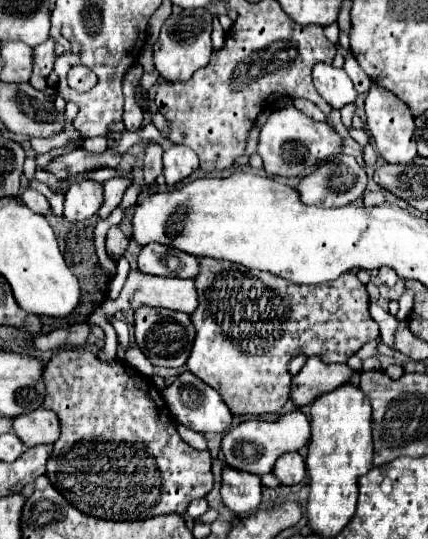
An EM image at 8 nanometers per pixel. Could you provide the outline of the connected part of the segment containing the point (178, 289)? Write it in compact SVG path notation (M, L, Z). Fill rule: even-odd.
M131 269L121 295L115 301L107 301L109 313L139 309L139 307L165 307L183 313L193 313L197 307L197 291L193 281L175 277L153 277L139 269Z

